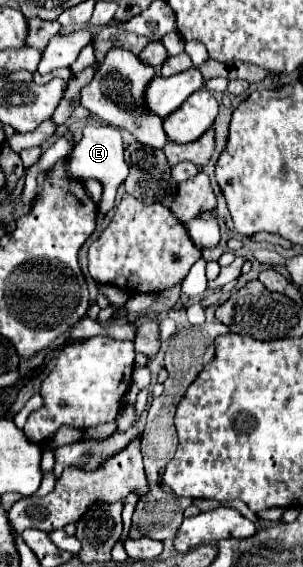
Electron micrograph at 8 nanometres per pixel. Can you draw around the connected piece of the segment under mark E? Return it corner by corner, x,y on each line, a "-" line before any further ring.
86,126
82,140
74,146
74,150
68,158
68,170
72,170
72,174
76,174
76,178
80,178
80,180
94,178
102,184
102,198
100,198
100,206
98,206
102,214
106,214
114,206
116,190
128,178
128,166
124,162
122,152
124,152
124,144
122,144
120,130
110,128
110,126

